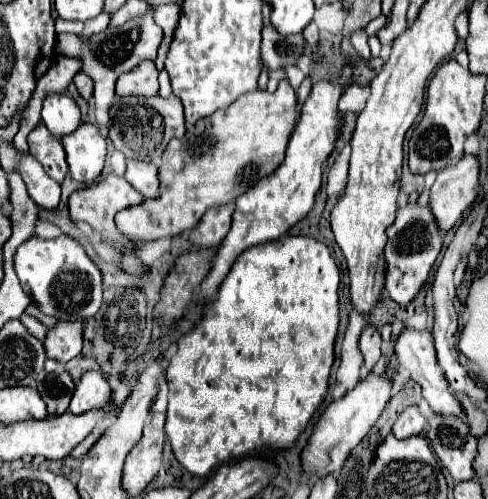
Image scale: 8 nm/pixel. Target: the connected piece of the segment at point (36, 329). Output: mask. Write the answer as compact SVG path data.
M24 314L20 320L22 320L22 324L30 330L30 334L32 334L32 336L36 336L38 340L44 340L44 338L46 338L48 328L46 328L40 320L36 320L36 318L34 318L34 316L30 316L30 314Z

